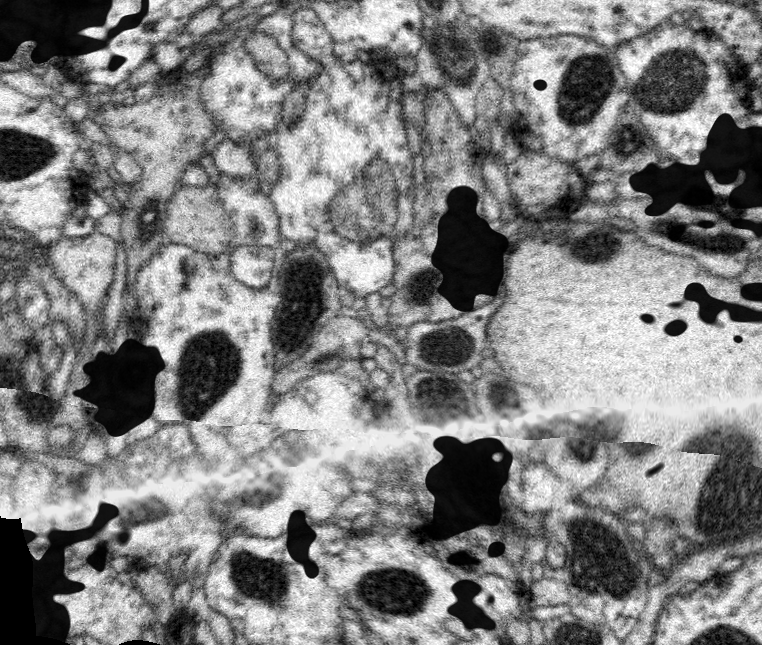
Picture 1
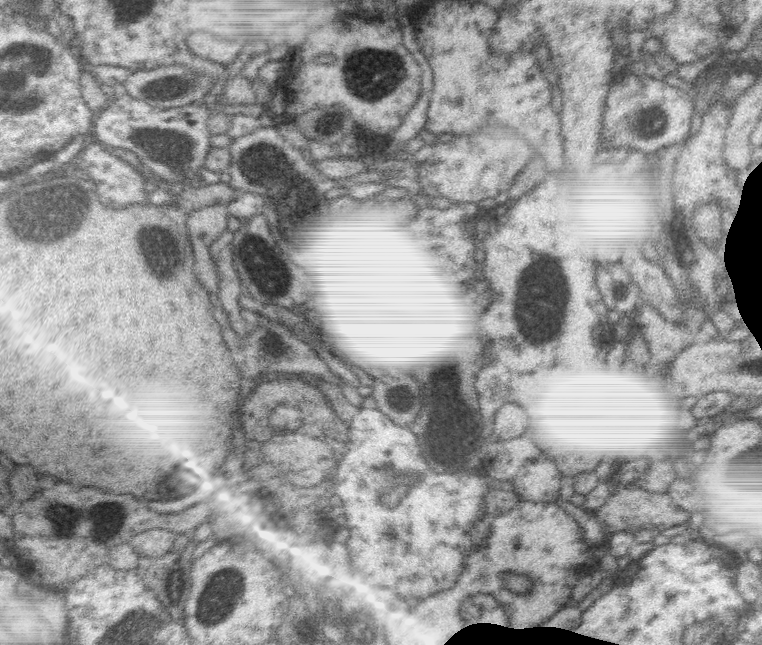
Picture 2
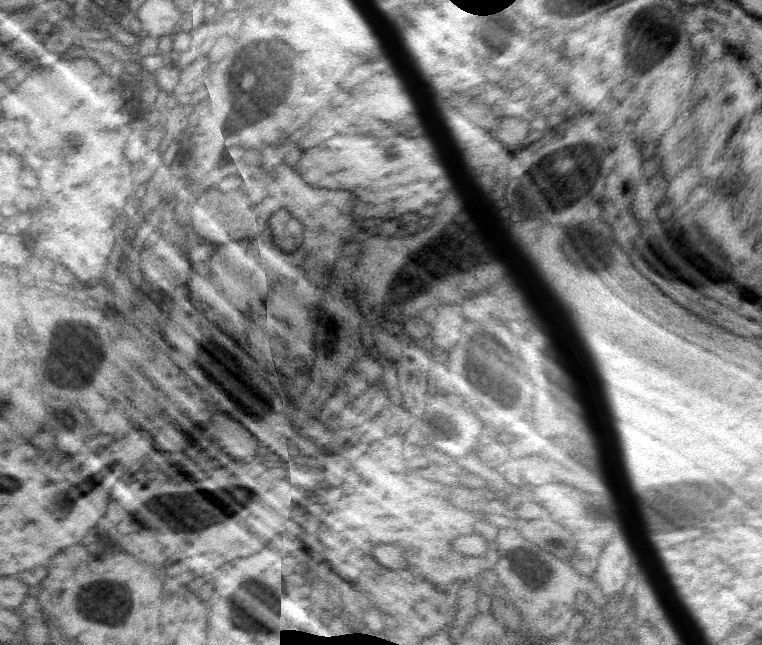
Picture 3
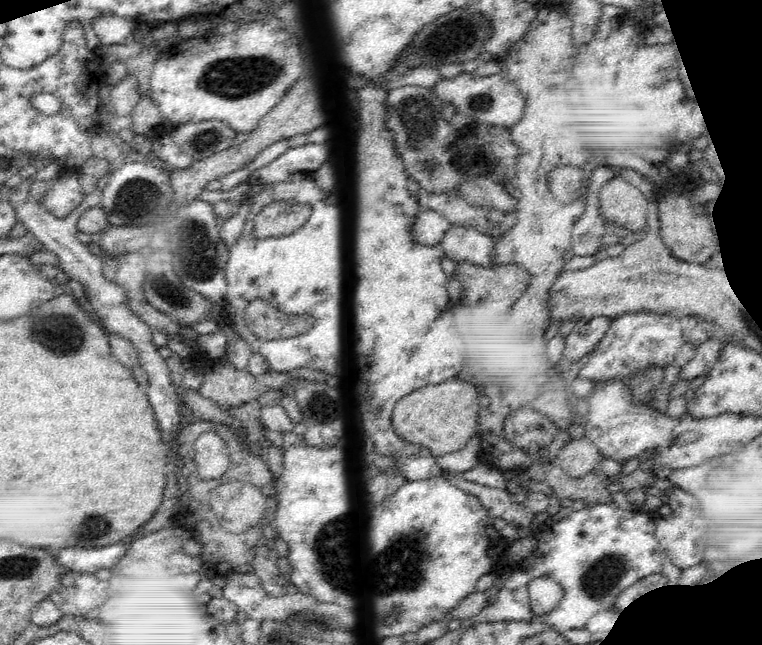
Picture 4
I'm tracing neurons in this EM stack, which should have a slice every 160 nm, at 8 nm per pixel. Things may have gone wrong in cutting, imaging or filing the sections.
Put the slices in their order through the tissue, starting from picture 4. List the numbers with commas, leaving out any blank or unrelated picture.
4, 2, 1, 3

